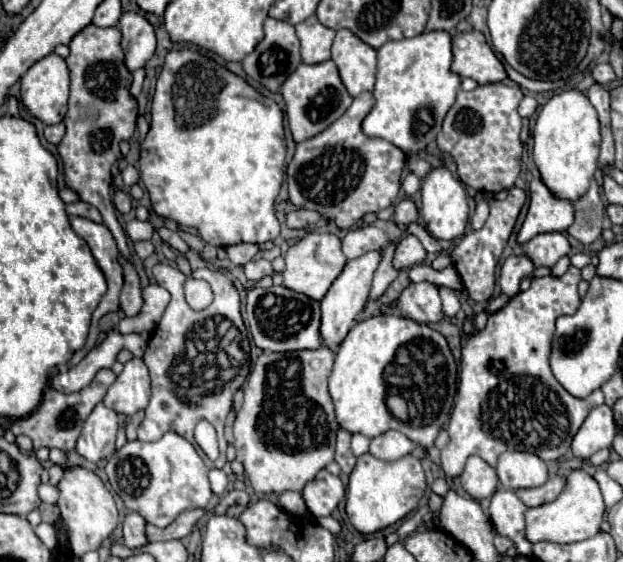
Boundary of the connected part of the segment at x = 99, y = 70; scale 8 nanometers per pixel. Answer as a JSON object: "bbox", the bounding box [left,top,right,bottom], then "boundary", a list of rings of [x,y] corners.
{"bbox":[58,23,138,261],"boundary":[[[94,23],[72,37],[70,55],[66,57],[70,69],[70,101],[64,117],[66,135],[58,145],[58,153],[64,163],[66,185],[76,191],[82,201],[94,205],[102,213],[102,221],[112,231],[122,259],[130,261],[126,235],[114,215],[110,199],[110,169],[122,157],[120,141],[130,141],[138,119],[138,101],[130,95],[132,73],[124,65],[120,41],[122,35],[118,27],[104,29]]]}

